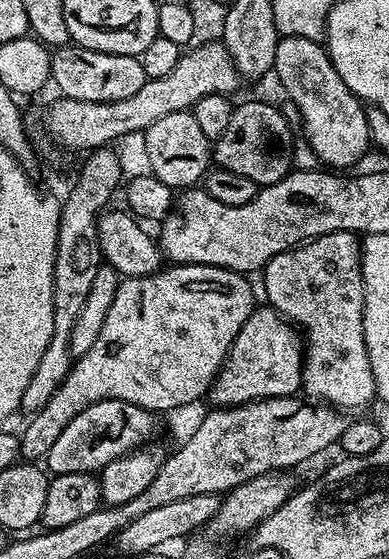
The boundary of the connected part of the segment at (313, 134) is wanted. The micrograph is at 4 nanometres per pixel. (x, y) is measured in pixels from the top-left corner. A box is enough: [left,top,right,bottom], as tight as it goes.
[274,36,369,171]

